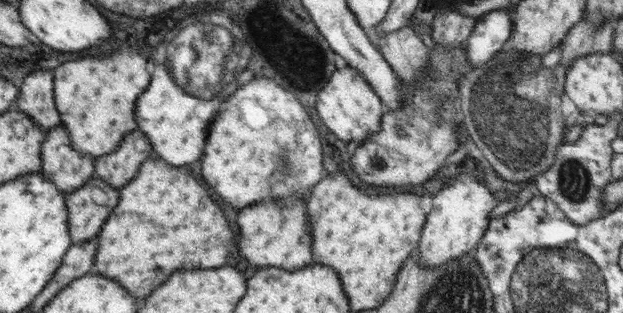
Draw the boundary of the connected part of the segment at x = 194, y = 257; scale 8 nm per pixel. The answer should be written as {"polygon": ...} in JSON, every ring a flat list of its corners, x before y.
{"polygon":[[149,157,136,177,121,187,119,193,121,203,117,203,111,217,104,223,105,231,100,231,95,267,101,275,121,283,133,297,151,295,151,291,167,281,177,269,215,269,227,263,227,257,233,255,233,229,229,227,221,205,217,205,209,189,205,189,205,185,191,175,189,167,173,167,163,159]]}

